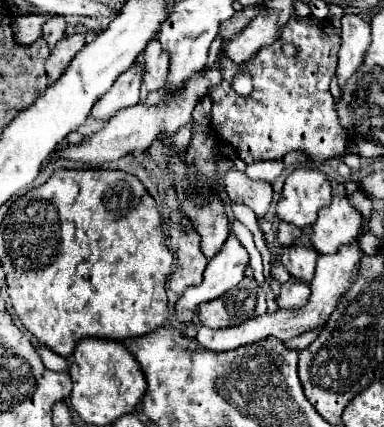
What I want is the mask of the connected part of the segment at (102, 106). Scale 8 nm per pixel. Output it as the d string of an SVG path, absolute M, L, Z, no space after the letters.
M136 60L134 66L130 66L124 74L116 78L112 88L94 104L92 116L98 120L110 120L118 110L134 106L140 98L140 86L142 86L142 60Z

